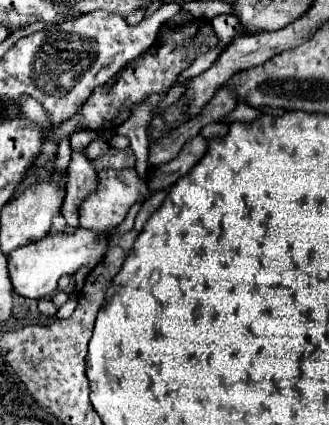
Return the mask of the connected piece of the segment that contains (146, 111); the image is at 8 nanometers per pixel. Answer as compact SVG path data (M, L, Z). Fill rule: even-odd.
M152 95L148 97L148 101L140 103L138 107L134 107L132 115L128 117L126 123L122 123L116 133L118 135L126 135L130 139L130 147L136 155L136 171L146 175L146 167L148 167L148 137L146 137L146 129L150 125L152 119L152 111L154 107L162 101L164 95Z

